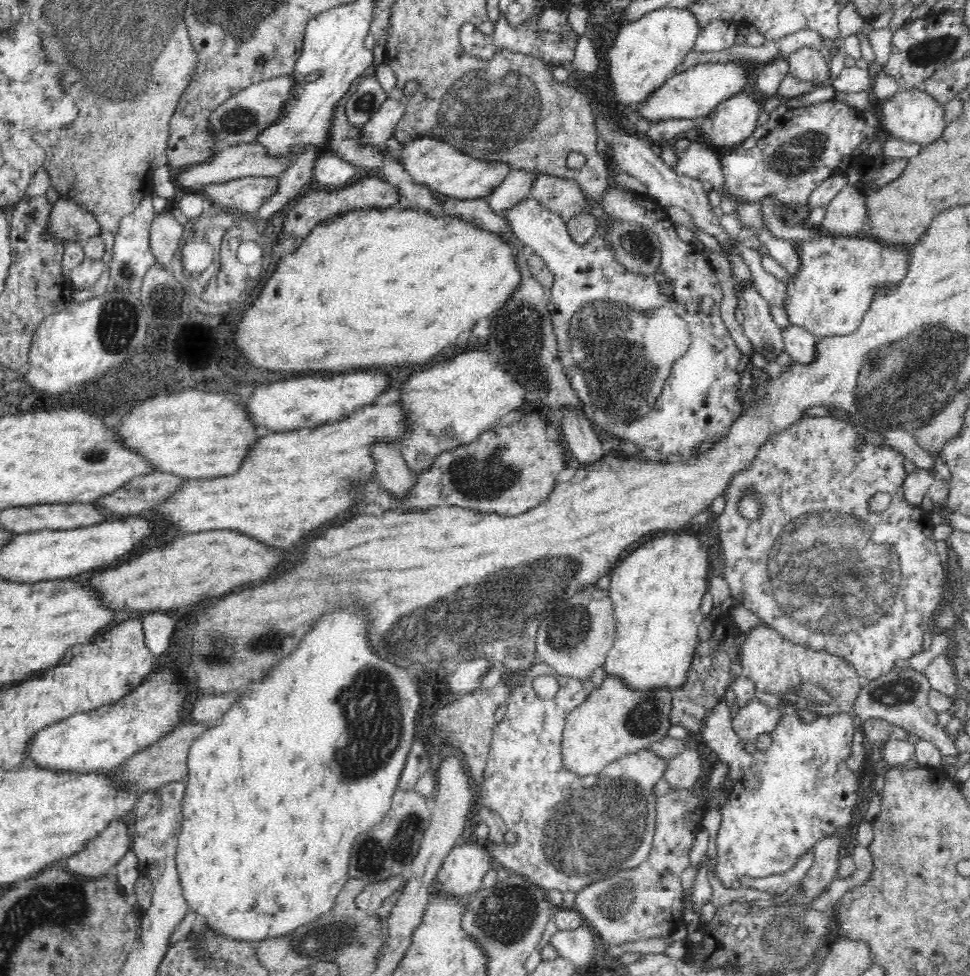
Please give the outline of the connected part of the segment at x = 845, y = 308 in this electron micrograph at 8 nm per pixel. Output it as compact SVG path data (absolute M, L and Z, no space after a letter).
M820 233L808 240L792 241L798 266L790 277L784 281L785 294L782 298L782 306L788 314L788 320L792 324L802 326L814 336L826 336L826 334L848 334L856 329L871 304L872 286L882 280L898 280L904 274L904 251L892 246L886 247L872 239L858 236L835 236Z

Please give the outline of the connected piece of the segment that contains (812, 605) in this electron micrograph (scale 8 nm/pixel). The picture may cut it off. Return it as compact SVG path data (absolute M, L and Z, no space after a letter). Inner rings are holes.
M806 417L786 428L784 432L773 436L762 446L750 470L738 475L732 481L725 498L726 507L716 520L718 540L724 550L724 557L726 557L725 579L730 585L732 597L735 600L742 600L739 604L761 617L768 627L776 630L786 639L796 641L802 646L812 646L814 650L839 654L855 666L864 682L877 679L880 675L886 675L892 669L896 659L909 659L922 650L924 633L932 625L937 614L943 584L946 580L942 560L940 560L940 554L934 542L935 522L932 521L931 513L926 512L921 506L910 505L903 498L900 486L907 474L905 466L904 456L900 452L888 446L863 445L854 427L842 418ZM855 445L860 445L861 450L858 452L854 450ZM885 493L892 496L890 505L882 511L872 509L874 498L878 494ZM748 500L759 504L759 514L754 519L744 517L742 513L742 504Z

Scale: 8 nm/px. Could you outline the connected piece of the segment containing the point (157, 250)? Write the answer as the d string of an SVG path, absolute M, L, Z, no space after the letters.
M160 212L152 221L149 232L150 252L156 263L168 268L178 252L183 226L170 212Z

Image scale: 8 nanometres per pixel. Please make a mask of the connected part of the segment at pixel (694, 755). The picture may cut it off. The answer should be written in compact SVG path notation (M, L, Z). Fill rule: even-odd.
M698 748L684 749L665 763L662 774L664 782L668 782L672 790L682 791L694 787L696 780L702 774L702 762Z

